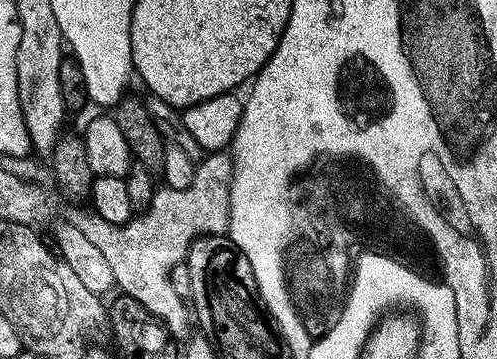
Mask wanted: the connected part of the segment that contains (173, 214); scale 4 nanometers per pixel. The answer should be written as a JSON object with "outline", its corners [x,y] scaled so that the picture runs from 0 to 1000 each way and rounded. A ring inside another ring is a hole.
{"outline":[[[429,421],[402,440],[374,526],[318,524],[298,577],[262,604],[256,621],[215,621],[215,610],[185,588],[153,607],[159,643],[167,643],[167,655],[175,655],[199,699],[207,699],[207,721],[215,721],[223,744],[229,797],[249,825],[288,844],[288,855],[296,855],[296,866],[304,866],[304,877],[350,942],[370,942],[382,925],[384,861],[374,841],[372,850],[364,841],[366,819],[340,794],[340,755],[370,730],[394,660],[412,660],[421,649],[451,652],[459,641],[461,524],[467,507],[467,435],[453,421]]]}

